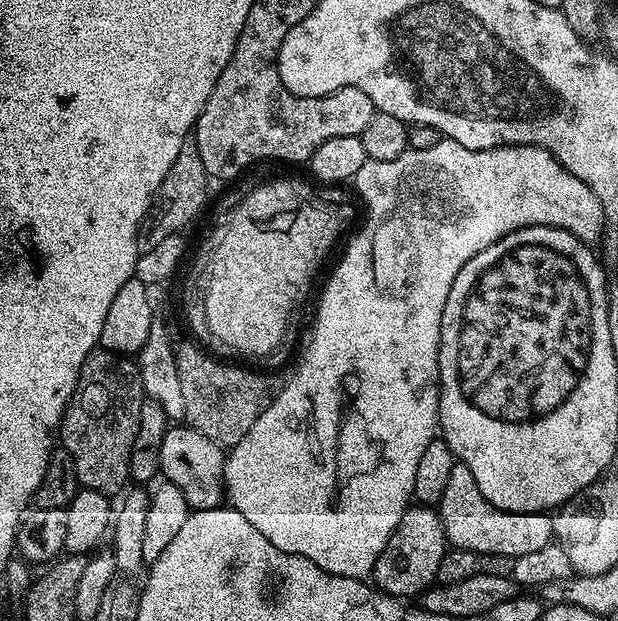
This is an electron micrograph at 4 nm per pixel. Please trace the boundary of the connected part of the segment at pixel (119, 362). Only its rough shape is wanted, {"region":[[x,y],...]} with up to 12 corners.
{"region":[[136,361],[81,365],[59,427],[84,489],[120,495],[146,397]]}

